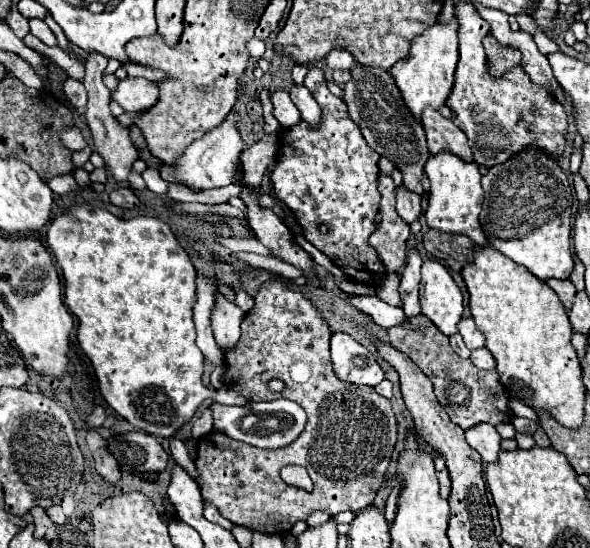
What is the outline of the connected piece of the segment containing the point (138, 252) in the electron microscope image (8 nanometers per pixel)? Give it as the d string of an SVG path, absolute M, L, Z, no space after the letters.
M76 199L76 203L62 215L56 215L50 225L48 225L48 247L54 253L62 275L64 275L64 303L68 307L68 311L80 321L78 325L78 343L82 347L82 351L88 355L88 359L94 365L98 383L100 383L100 393L104 395L106 403L120 415L124 417L130 425L134 425L138 431L150 433L154 437L164 437L168 441L172 441L174 433L192 419L196 407L206 401L206 399L214 399L216 403L224 403L224 405L246 405L246 399L240 397L236 391L230 391L226 387L222 389L208 389L202 383L202 371L204 371L204 357L200 353L200 349L196 347L196 331L194 331L194 321L192 321L192 309L196 303L196 267L190 259L190 255L184 251L184 247L180 245L180 241L176 239L176 235L172 233L172 229L154 217L134 217L134 219L120 219L116 215L112 215L106 209L100 207L92 207L88 203L84 203L82 199Z

